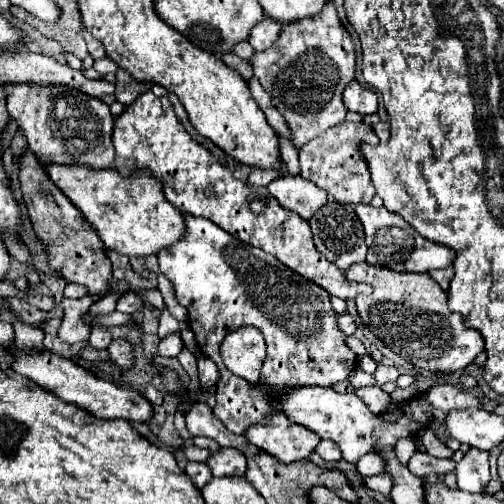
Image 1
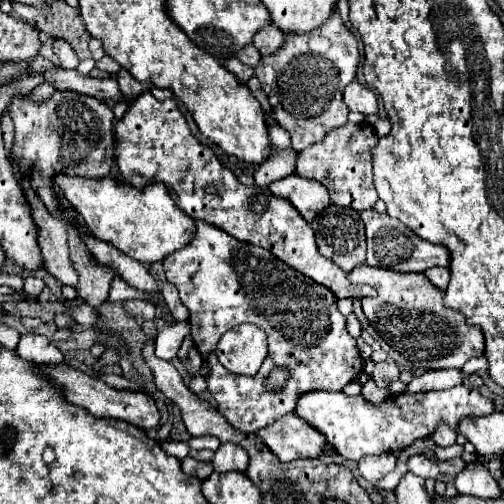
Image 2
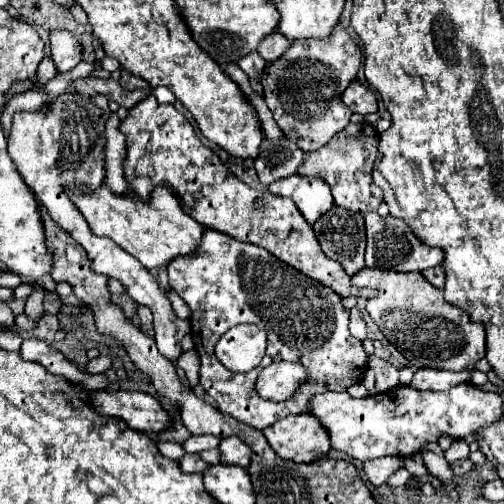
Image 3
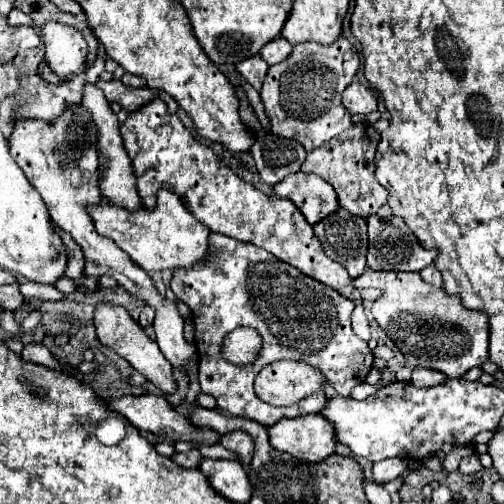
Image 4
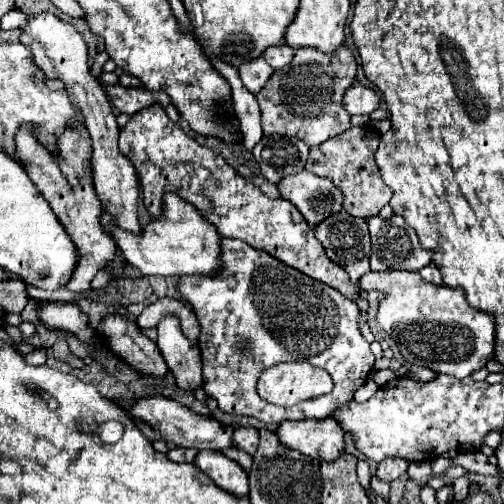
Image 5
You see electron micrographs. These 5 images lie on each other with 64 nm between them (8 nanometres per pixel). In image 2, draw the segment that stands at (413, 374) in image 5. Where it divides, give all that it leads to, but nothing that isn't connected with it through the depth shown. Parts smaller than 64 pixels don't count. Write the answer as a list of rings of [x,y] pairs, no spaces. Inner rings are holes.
[[[428,370],[422,376],[412,378],[406,392],[430,392],[430,390],[448,390],[462,384],[460,370]]]

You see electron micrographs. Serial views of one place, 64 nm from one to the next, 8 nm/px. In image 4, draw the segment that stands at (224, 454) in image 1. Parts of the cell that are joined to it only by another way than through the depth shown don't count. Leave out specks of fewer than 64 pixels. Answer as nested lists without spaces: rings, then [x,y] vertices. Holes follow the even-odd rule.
[[[230,432],[230,434],[226,434],[222,438],[222,446],[226,446],[228,450],[234,450],[240,456],[240,462],[244,466],[250,464],[254,444],[252,444],[252,436],[248,436],[248,432]]]

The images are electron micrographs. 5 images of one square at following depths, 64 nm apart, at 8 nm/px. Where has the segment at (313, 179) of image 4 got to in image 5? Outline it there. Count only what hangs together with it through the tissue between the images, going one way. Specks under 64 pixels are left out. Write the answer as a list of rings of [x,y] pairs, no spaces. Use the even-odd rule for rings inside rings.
[[[308,170],[286,176],[278,184],[278,190],[284,200],[292,202],[302,212],[312,228],[330,214],[340,212],[344,202],[342,192],[328,178],[320,178]]]

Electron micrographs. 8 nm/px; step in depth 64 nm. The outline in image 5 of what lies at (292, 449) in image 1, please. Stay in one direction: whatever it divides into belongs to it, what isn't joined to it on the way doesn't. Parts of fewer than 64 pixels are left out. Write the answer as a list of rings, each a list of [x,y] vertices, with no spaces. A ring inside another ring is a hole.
[[[334,418],[324,420],[300,420],[300,422],[282,422],[276,430],[280,442],[290,446],[310,458],[332,462],[336,460],[344,448],[344,430]]]

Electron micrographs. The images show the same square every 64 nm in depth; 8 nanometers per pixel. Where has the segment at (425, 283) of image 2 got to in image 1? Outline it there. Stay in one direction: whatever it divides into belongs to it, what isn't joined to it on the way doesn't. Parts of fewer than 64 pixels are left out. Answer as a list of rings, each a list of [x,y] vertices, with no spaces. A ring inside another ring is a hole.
[[[366,262],[354,264],[346,278],[368,282],[374,286],[374,294],[358,296],[358,312],[368,328],[398,356],[412,362],[416,368],[430,372],[454,372],[464,370],[482,350],[484,340],[480,332],[464,326],[464,318],[458,312],[446,308],[444,290],[428,274],[404,274],[388,268],[376,268]]]

